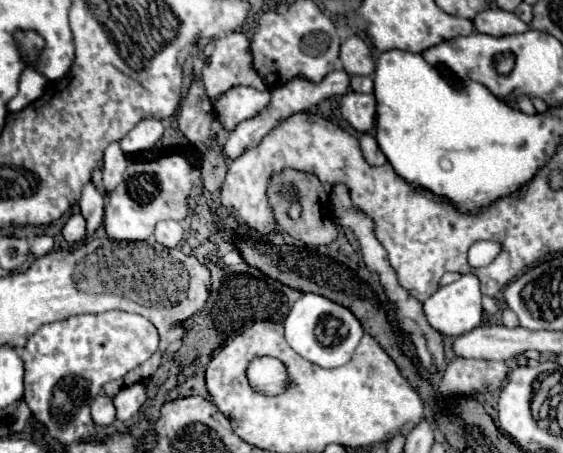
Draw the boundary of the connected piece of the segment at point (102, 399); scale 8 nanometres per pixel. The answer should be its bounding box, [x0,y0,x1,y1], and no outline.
[92,396,116,426]

